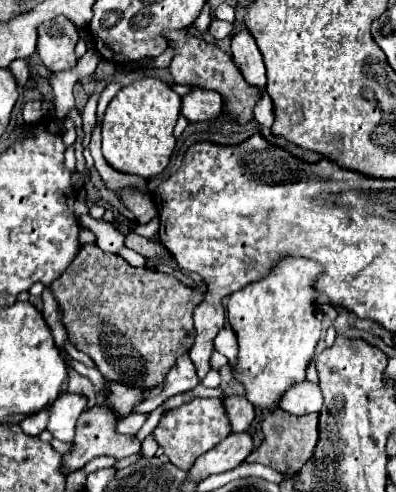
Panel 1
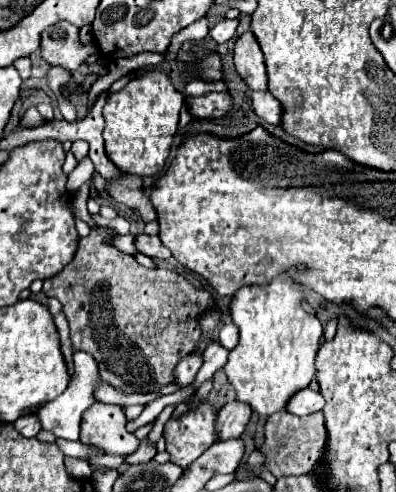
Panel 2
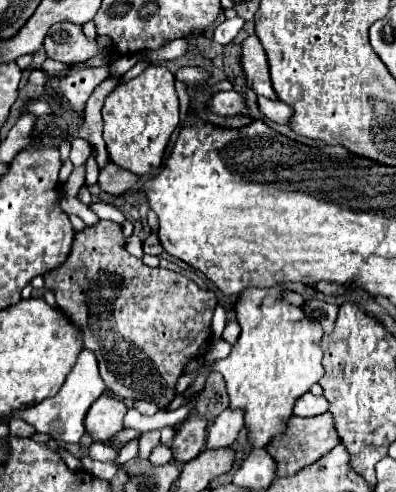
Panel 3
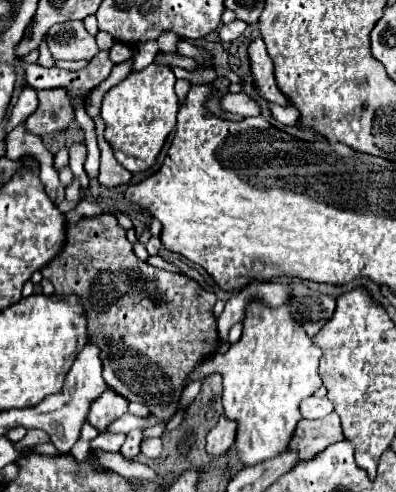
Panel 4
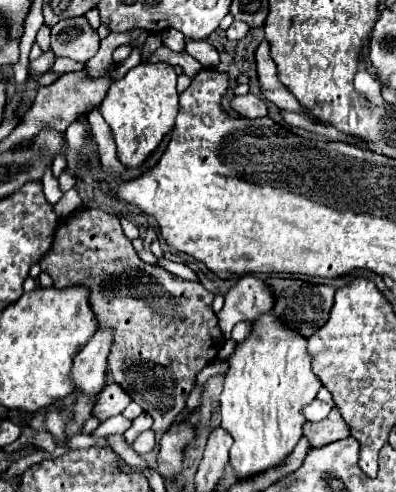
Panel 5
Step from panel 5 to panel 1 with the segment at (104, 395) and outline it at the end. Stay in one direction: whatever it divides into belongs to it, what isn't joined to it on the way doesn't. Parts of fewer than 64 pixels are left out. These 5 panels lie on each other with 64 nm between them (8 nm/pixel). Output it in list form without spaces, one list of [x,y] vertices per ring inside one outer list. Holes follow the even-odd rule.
[[[94,406],[86,410],[78,424],[76,424],[76,438],[74,438],[74,450],[70,454],[64,454],[64,474],[70,474],[78,468],[82,468],[86,462],[90,462],[96,456],[114,456],[124,458],[140,452],[140,440],[136,436],[124,436],[116,432],[120,418],[108,408],[108,406]]]

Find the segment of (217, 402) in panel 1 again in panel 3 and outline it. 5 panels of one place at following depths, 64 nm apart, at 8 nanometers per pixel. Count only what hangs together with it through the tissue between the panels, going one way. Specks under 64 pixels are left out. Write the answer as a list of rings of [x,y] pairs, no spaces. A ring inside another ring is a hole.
[[[194,416],[194,418],[182,422],[176,428],[176,436],[170,446],[174,460],[182,462],[182,464],[194,460],[202,452],[204,442],[206,442],[206,418]]]

